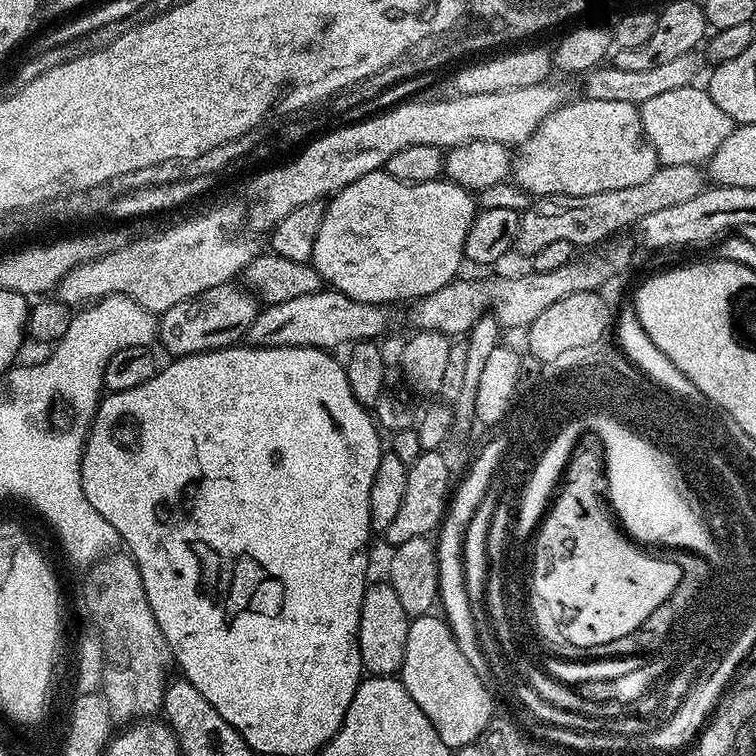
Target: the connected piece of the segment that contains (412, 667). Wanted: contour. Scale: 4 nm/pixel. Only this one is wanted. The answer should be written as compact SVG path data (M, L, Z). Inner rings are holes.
M436 614L415 617L408 625L406 634L406 654L398 673L398 679L406 686L410 698L422 706L422 714L430 718L434 730L438 730L438 738L446 742L450 749L458 749L467 744L475 744L483 737L486 726L494 719L494 701L486 686L470 666L469 659L462 654L462 649L454 638L448 621Z

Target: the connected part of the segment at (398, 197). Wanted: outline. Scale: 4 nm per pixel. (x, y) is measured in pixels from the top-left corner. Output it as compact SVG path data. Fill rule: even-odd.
M386 170L371 172L358 178L358 182L350 182L327 201L310 263L325 285L363 304L392 306L395 300L415 302L457 279L456 271L465 263L466 234L477 211L473 193L447 178L407 184Z

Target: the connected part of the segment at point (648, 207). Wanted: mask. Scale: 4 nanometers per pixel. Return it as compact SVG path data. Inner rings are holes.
M666 164L657 167L656 172L646 178L646 182L638 186L625 186L623 190L602 190L598 194L585 196L541 196L533 199L529 207L520 212L520 229L515 247L521 248L525 257L531 258L538 254L538 250L543 250L553 242L570 242L573 246L598 244L631 224L632 227L639 225L646 214L655 214L666 206L694 198L694 194L701 192L705 186L705 173L697 165Z

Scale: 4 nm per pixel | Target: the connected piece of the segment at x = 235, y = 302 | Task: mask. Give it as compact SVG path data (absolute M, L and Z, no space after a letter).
M232 282L214 286L159 313L158 344L169 352L169 357L193 356L199 352L230 348L247 337L250 322L254 322L260 313L261 305L243 287L235 286Z

